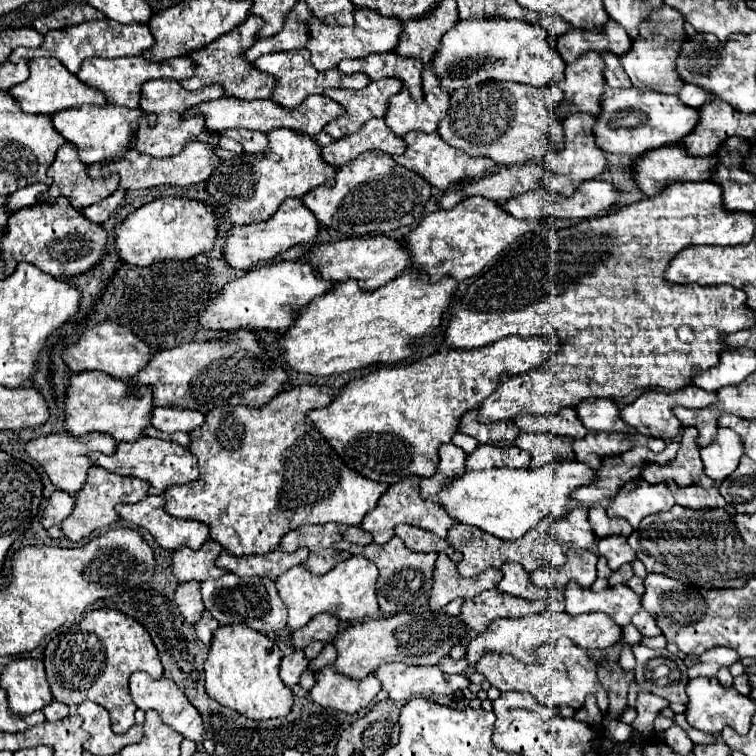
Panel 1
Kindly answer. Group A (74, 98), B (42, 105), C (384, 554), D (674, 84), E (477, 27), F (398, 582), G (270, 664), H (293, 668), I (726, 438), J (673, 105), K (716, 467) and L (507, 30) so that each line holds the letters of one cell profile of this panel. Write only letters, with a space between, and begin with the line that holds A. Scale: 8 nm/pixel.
A B
C F
D
E L
G
H
I K
J

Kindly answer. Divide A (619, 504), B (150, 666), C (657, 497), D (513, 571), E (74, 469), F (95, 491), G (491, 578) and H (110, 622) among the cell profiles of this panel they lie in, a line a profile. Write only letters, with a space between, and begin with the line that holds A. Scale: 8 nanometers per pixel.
A C
B H
D
E
F
G

